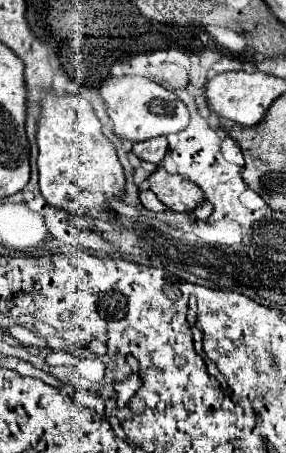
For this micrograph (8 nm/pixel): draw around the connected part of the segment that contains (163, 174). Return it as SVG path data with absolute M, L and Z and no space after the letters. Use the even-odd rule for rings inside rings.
M159 167L149 179L149 189L167 205L167 209L177 213L191 213L205 199L201 187L183 179L181 175L171 175Z

